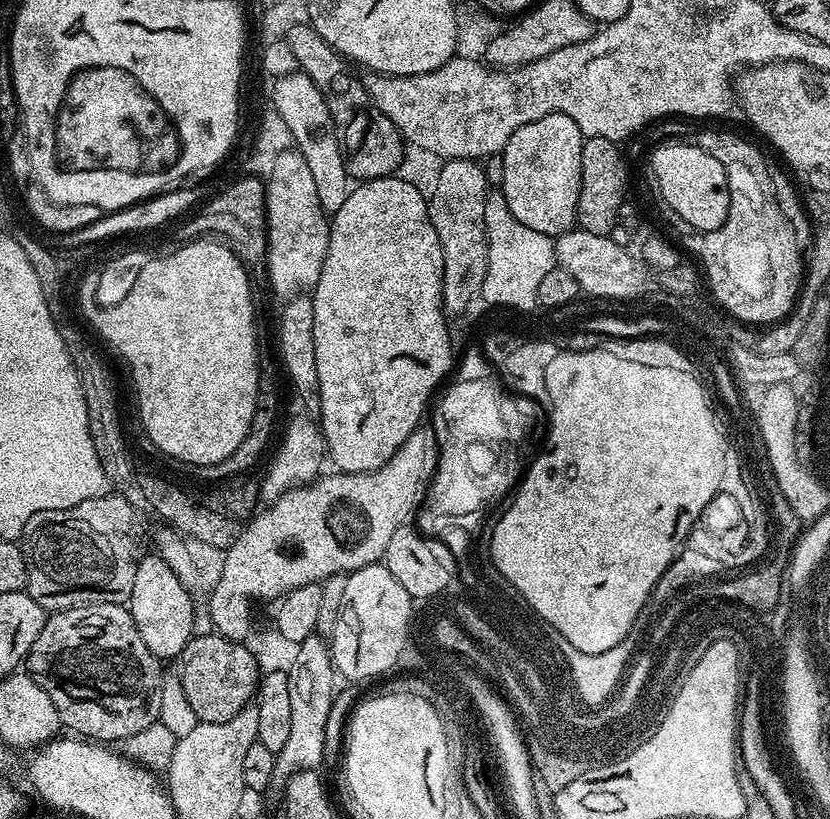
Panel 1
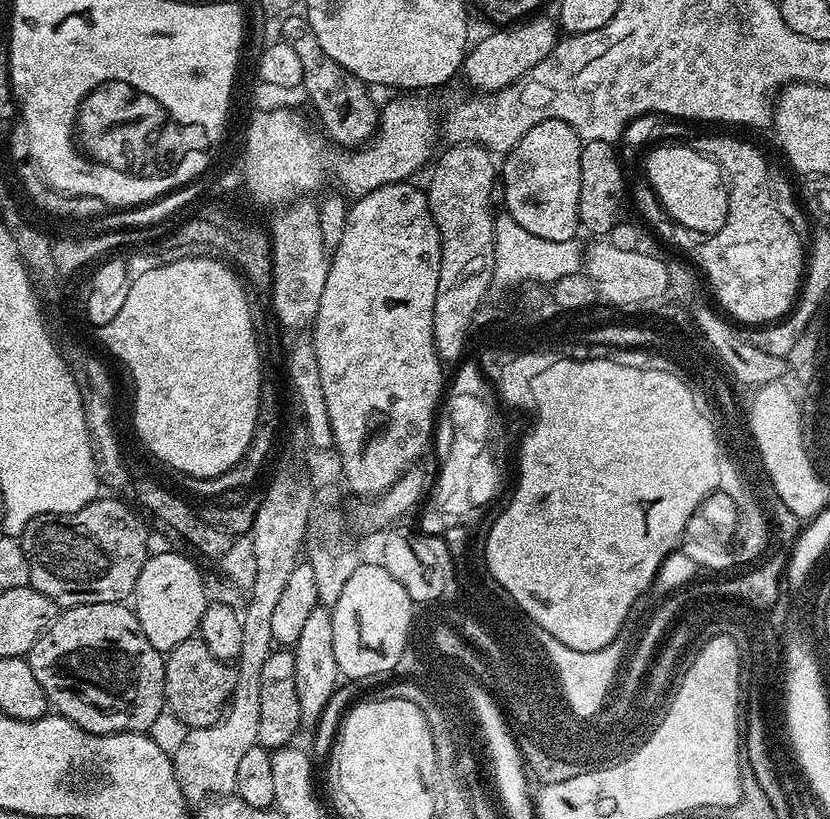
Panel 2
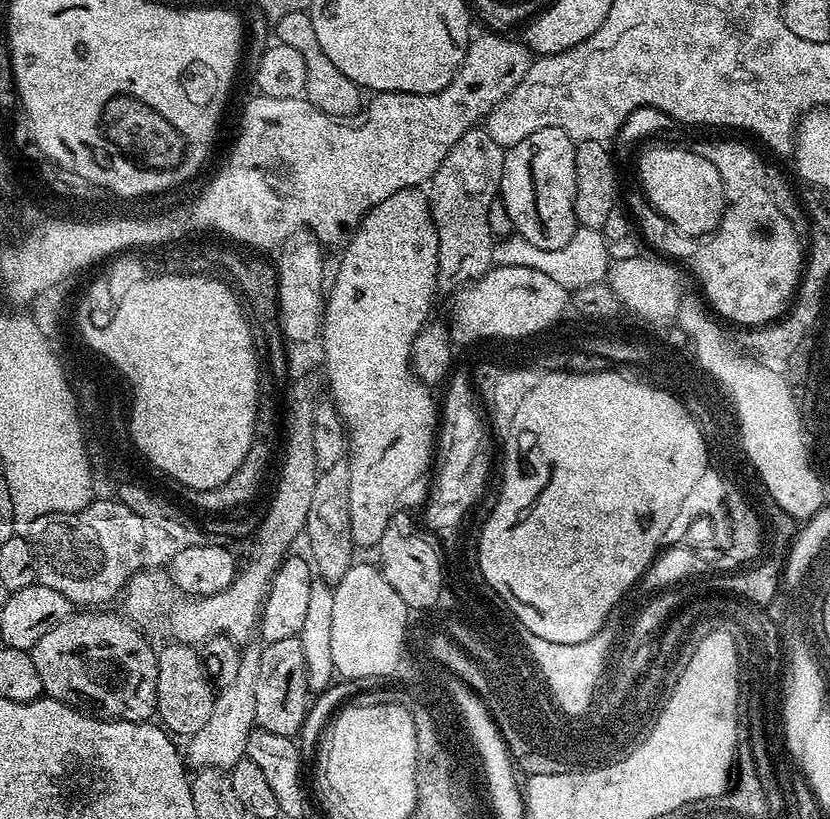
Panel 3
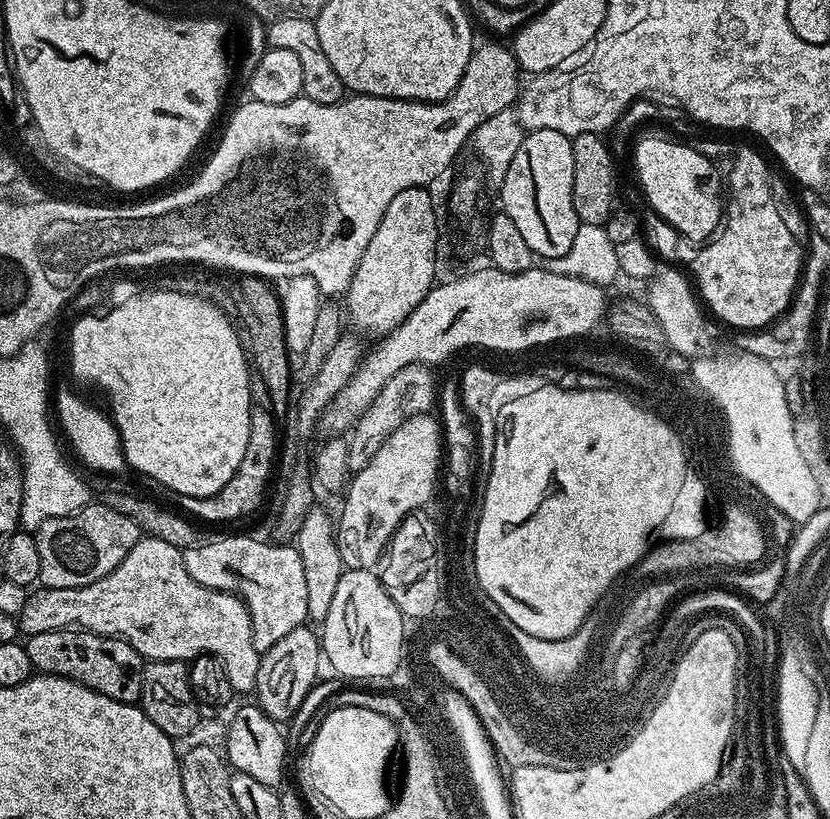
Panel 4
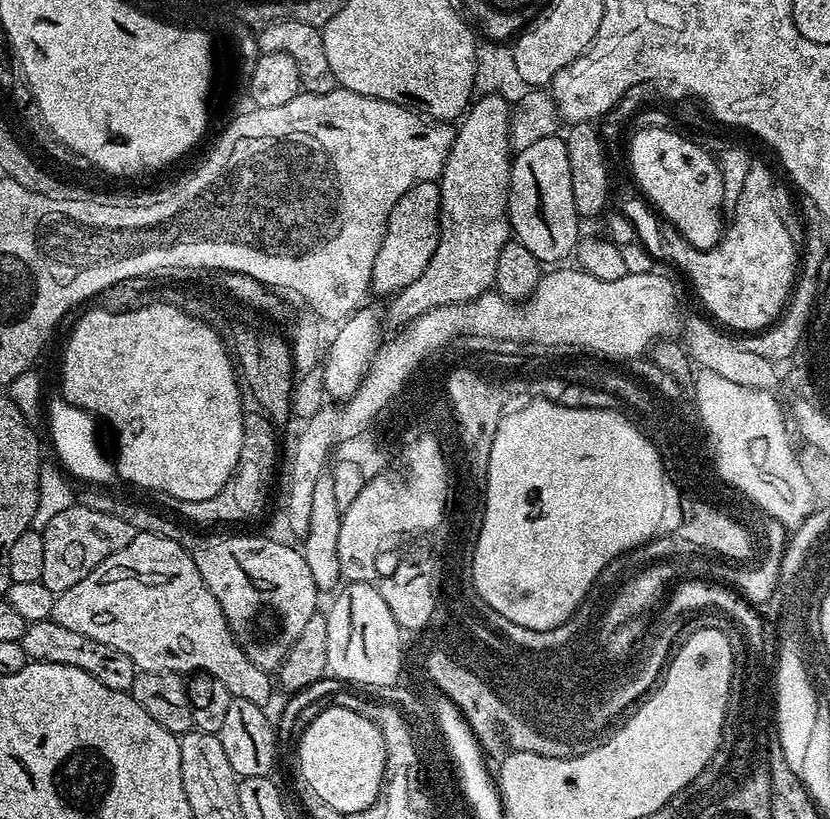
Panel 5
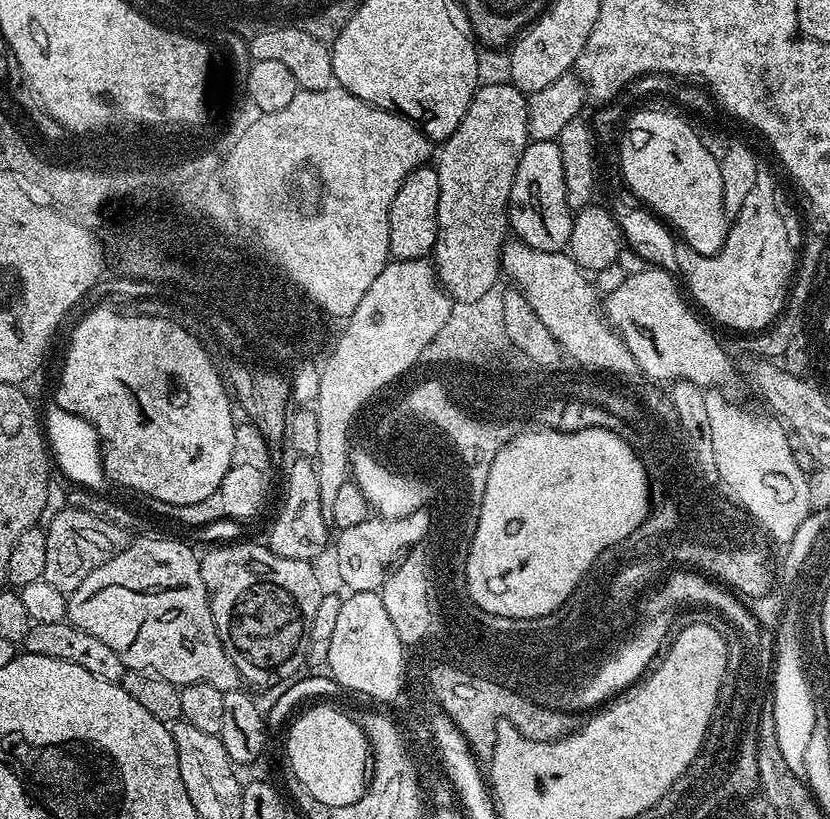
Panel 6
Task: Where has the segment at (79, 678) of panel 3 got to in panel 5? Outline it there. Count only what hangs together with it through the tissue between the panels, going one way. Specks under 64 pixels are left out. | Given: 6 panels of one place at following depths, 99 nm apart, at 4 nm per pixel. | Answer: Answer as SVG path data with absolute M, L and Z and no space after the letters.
M46 619L28 625L28 629L20 639L22 650L26 650L29 661L41 664L61 664L62 666L78 666L78 670L86 670L102 686L110 686L110 690L128 692L131 689L137 669L126 654L114 650L114 646L106 646L106 642L94 642L94 638L86 638L86 634L77 634L75 630L66 630L66 626L58 626L58 622Z

